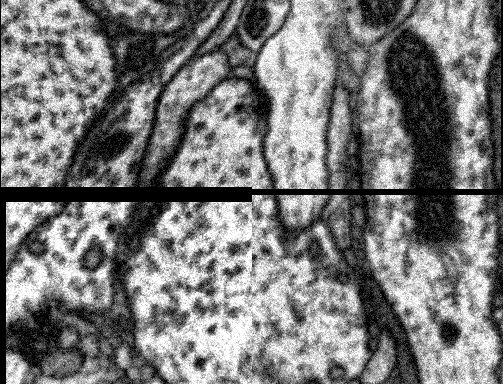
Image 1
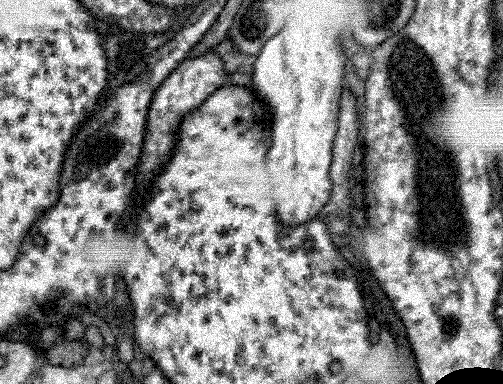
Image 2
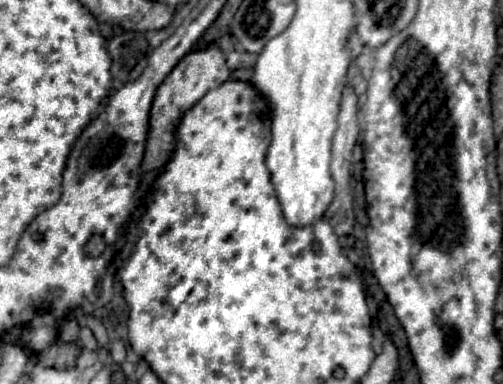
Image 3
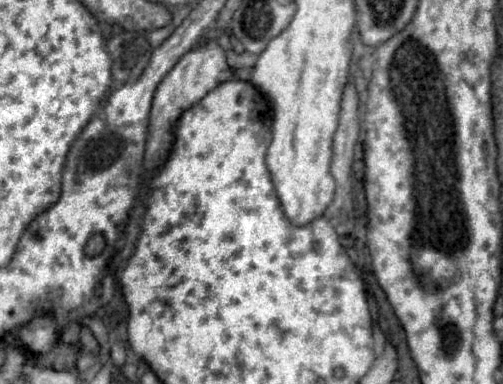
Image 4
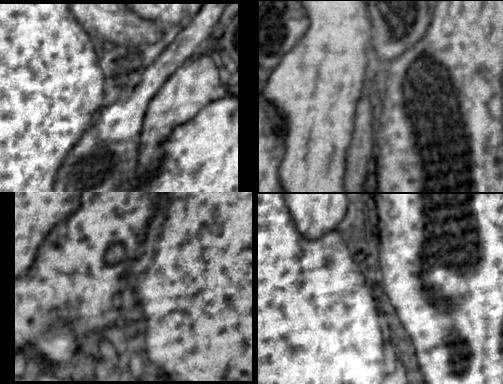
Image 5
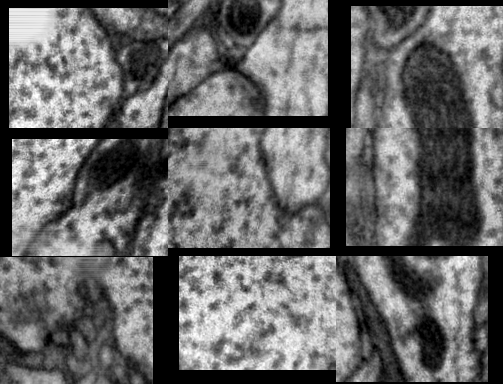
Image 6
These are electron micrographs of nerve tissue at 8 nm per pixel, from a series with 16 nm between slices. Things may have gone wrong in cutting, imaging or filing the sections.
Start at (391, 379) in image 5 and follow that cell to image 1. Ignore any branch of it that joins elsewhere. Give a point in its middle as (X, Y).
(380, 365)

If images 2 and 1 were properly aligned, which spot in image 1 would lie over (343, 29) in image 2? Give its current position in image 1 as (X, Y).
(339, 27)

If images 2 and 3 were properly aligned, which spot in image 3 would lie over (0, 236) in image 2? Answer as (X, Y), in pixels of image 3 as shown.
(0, 232)

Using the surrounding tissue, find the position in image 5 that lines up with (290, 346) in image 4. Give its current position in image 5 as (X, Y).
(300, 362)

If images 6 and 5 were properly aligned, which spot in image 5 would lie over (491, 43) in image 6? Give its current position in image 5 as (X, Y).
(489, 57)

